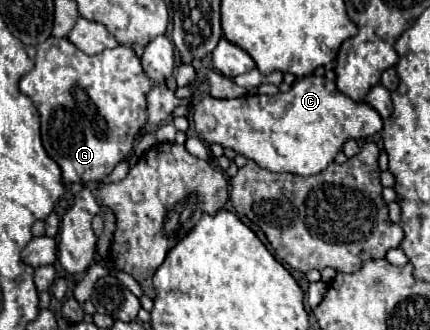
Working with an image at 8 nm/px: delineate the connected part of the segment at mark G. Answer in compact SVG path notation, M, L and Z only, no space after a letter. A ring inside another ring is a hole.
M49 37L47 41L37 45L35 67L29 71L19 89L27 95L41 115L41 137L47 155L61 167L63 181L69 183L89 183L103 181L117 163L129 157L135 135L147 123L147 101L145 95L151 89L153 81L143 73L141 59L127 45L119 45L115 49L107 49L99 55L85 55L77 49L69 39Z

